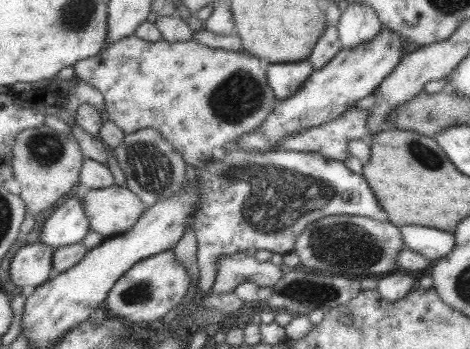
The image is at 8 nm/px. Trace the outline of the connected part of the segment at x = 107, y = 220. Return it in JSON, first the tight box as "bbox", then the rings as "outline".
{"bbox":[82,186,146,239],"outline":[[[125,186],[91,189],[82,196],[89,230],[104,239],[126,232],[146,211],[146,206]]]}

